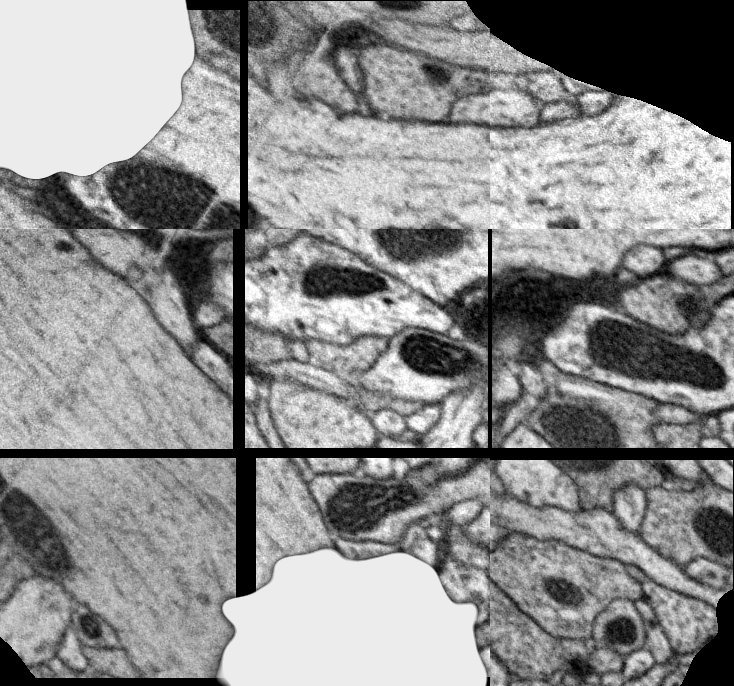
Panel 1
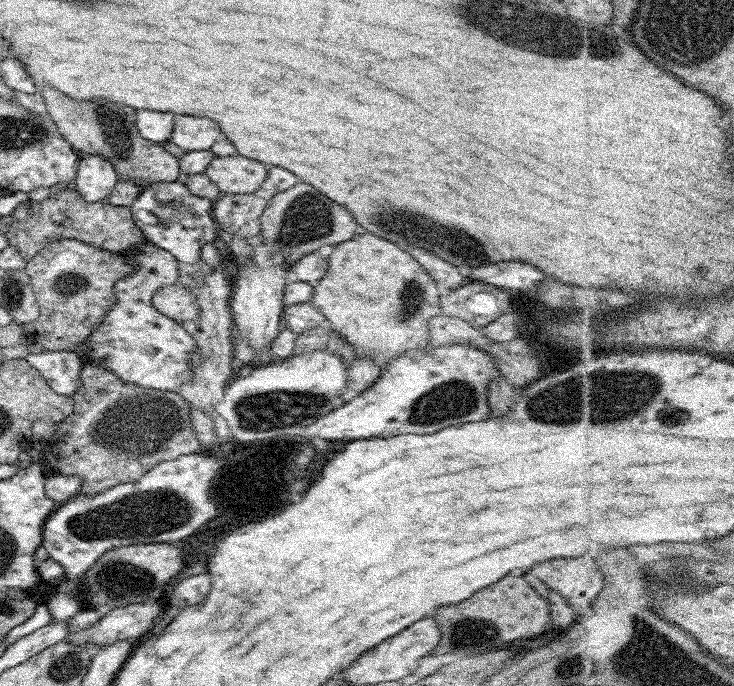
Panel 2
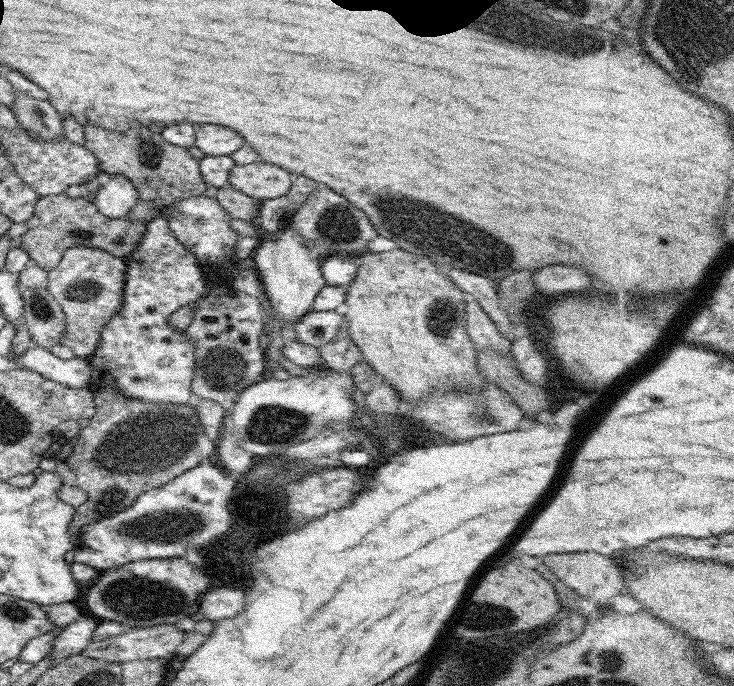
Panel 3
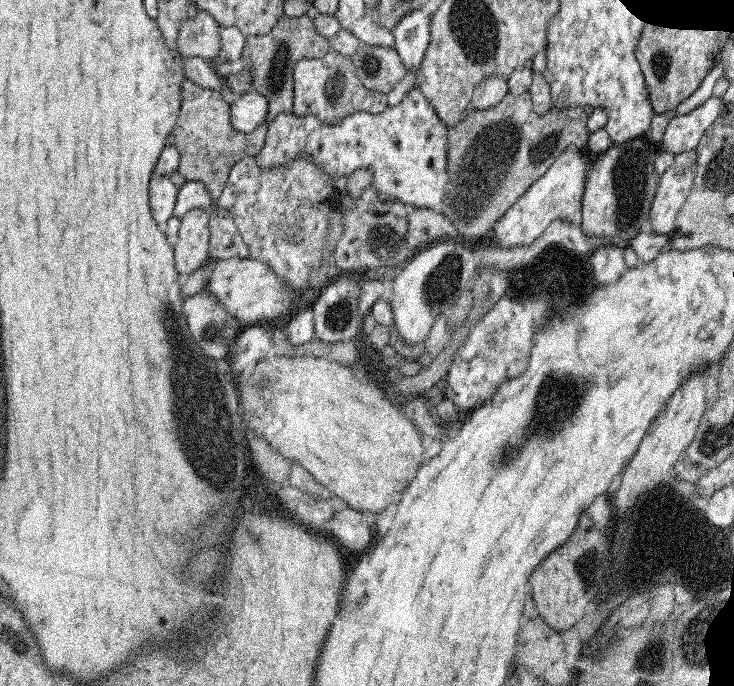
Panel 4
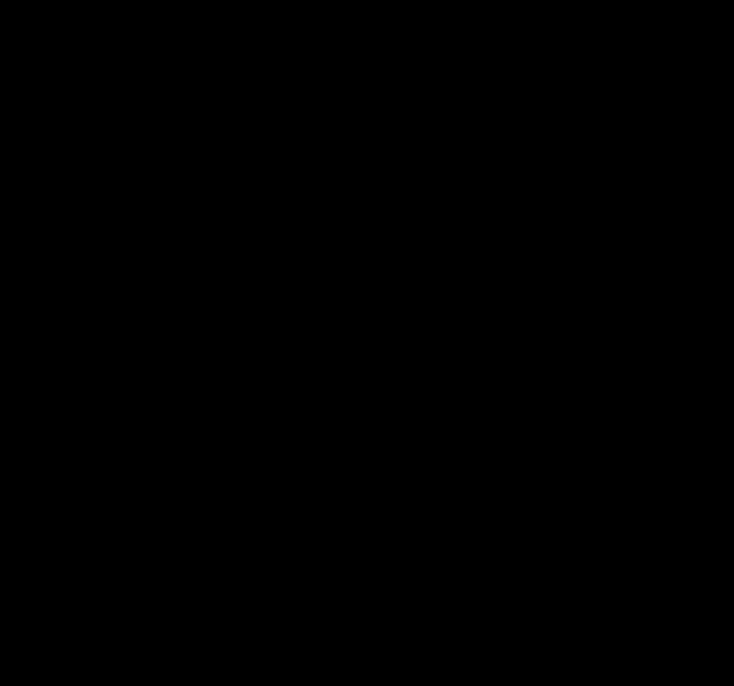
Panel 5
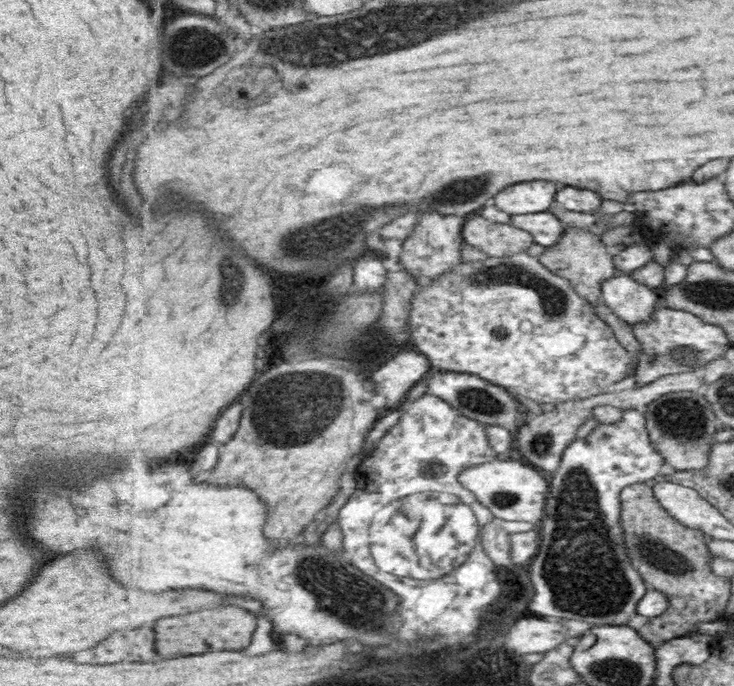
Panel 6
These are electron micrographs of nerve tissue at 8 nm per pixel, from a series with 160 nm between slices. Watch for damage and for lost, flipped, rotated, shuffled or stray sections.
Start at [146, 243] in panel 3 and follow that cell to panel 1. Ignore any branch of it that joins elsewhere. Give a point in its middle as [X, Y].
[529, 476]

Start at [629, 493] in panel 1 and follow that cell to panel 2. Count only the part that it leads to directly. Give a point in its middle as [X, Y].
[60, 371]

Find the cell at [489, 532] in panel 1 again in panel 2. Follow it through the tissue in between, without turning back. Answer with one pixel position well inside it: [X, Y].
[173, 301]

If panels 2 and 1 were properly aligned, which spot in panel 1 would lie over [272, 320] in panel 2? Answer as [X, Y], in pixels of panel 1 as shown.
[423, 439]

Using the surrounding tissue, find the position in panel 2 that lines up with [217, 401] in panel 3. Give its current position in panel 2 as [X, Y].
[197, 397]

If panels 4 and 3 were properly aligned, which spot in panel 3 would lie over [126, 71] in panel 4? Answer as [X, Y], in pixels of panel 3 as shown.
[100, 84]

